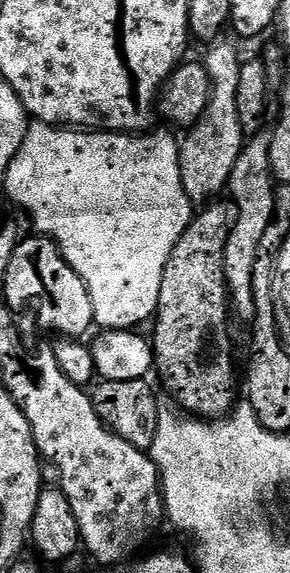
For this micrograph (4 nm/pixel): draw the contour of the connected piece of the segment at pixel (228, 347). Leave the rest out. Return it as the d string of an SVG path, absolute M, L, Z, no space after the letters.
M224 200L205 205L201 209L205 210L193 217L178 240L166 264L166 272L162 272L162 292L158 296L158 308L154 315L156 327L150 333L154 370L157 375L160 373L161 384L181 402L179 405L189 415L201 420L219 420L231 414L238 402L236 362L232 359L232 334L228 331L230 299L224 275L226 240L228 231L232 229L234 210L229 203L228 207L220 201Z

